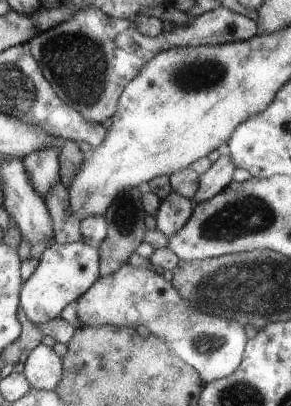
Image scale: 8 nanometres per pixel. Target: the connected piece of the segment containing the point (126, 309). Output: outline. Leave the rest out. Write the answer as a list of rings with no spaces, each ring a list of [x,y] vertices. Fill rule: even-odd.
[[[124,263],[112,275],[98,278],[74,305],[78,321],[84,327],[113,325],[136,329],[144,325],[151,335],[166,339],[172,351],[198,371],[204,385],[232,375],[243,362],[242,353],[248,341],[244,324],[202,313],[186,301],[171,281],[148,268]]]

